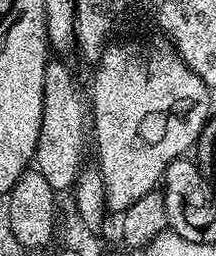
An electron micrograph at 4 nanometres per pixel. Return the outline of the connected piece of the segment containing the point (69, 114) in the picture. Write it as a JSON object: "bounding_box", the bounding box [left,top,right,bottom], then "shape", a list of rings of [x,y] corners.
{"bounding_box":[35,59,87,190],"shape":[[[50,59],[43,74],[43,118],[37,139],[35,168],[43,174],[43,178],[47,178],[47,182],[51,182],[53,189],[69,190],[86,163],[87,100],[81,97],[81,88],[72,70],[59,60],[62,59]]]}

